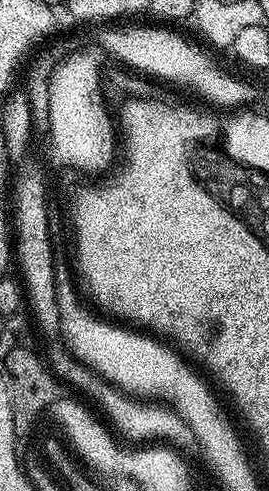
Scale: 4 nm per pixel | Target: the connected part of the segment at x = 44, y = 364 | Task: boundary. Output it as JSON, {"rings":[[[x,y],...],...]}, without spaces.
{"rings":[[[55,305],[55,332],[47,332],[47,328],[37,328],[40,336],[40,352],[35,360],[39,360],[39,368],[50,376],[52,383],[61,390],[69,384],[75,388],[83,388],[87,396],[95,396],[103,408],[107,408],[107,416],[127,432],[127,436],[135,436],[135,440],[171,440],[171,444],[179,444],[179,448],[191,448],[191,435],[199,434],[191,428],[191,420],[175,408],[175,400],[167,400],[167,396],[151,396],[151,392],[131,392],[131,388],[123,388],[119,380],[111,380],[111,376],[103,376],[95,364],[87,364],[75,348],[71,348],[71,340],[67,340],[67,332],[63,332],[63,321]]]}

